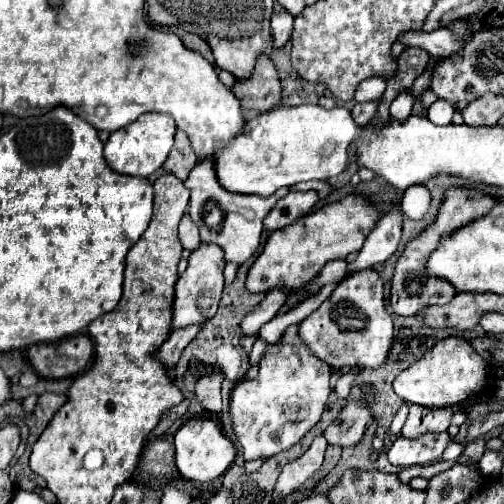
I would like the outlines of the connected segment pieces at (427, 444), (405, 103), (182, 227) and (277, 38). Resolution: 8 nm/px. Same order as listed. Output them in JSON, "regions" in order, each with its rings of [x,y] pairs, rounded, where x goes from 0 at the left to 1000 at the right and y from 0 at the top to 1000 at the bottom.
{"regions":[[[[891,857],[839,861],[823,873],[788,869],[780,885],[772,889],[768,909],[780,925],[792,925],[792,929],[812,929],[827,921],[859,921],[875,913],[891,877],[895,877]]],[[[800,179],[788,187],[788,194],[776,206],[776,230],[784,230],[788,238],[804,238],[823,206],[823,190],[815,187],[815,179]]],[[[367,421],[363,437],[359,437],[359,444],[355,444],[355,476],[359,476],[363,492],[375,496],[375,500],[391,496],[395,484],[399,484],[399,476],[395,476],[395,456],[387,452],[387,444],[379,440],[379,433],[375,433],[371,421]]],[[[569,24],[542,28],[538,63],[542,63],[542,99],[565,95],[565,87],[577,79],[581,67],[581,32]]]]}

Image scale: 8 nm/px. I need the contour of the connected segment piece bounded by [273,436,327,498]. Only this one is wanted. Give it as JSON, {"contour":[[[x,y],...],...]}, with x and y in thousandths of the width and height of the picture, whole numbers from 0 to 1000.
{"contour":[[[629,865],[617,881],[617,889],[597,905],[589,909],[585,917],[573,917],[562,933],[558,933],[558,944],[550,952],[550,964],[546,964],[546,976],[542,976],[542,988],[558,988],[558,984],[573,984],[577,976],[585,976],[609,948],[617,948],[637,917],[641,917],[641,901],[645,901],[645,889],[649,889],[649,873],[641,865]]]}

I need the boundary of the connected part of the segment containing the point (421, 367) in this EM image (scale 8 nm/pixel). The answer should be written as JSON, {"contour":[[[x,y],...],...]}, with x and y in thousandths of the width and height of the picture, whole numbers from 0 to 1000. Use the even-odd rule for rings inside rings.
{"contour":[[[887,667],[871,679],[863,679],[863,687],[855,694],[847,694],[827,718],[819,718],[812,730],[804,730],[780,754],[780,774],[796,794],[819,798],[831,806],[851,806],[851,810],[899,806],[962,770],[966,730],[970,730],[966,714],[958,714],[938,694],[931,675],[923,675],[915,667]]]}

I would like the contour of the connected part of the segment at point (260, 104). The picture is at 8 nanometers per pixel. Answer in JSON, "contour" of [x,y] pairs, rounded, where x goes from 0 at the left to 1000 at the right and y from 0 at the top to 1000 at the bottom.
{"contour":[[[530,107],[510,115],[510,127],[494,155],[466,163],[462,187],[474,194],[486,218],[530,222],[554,210],[558,167],[554,167],[550,139]]]}

